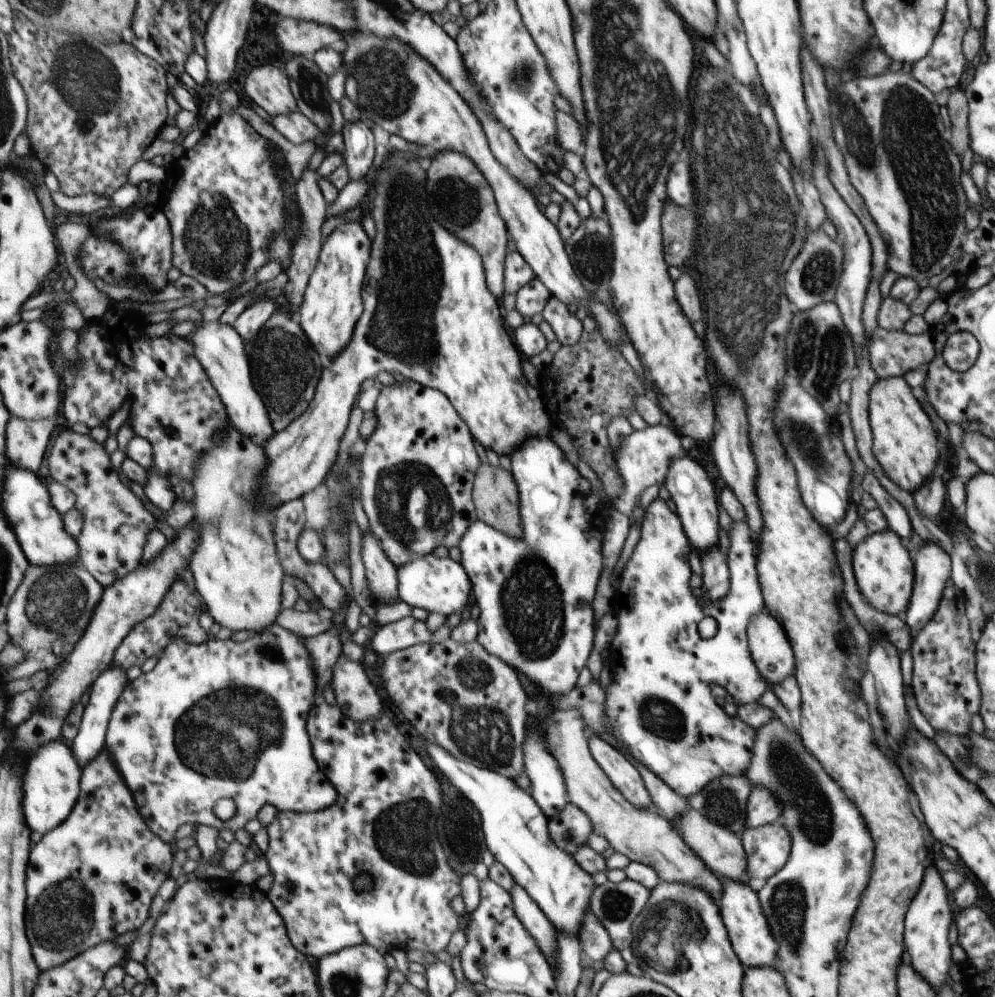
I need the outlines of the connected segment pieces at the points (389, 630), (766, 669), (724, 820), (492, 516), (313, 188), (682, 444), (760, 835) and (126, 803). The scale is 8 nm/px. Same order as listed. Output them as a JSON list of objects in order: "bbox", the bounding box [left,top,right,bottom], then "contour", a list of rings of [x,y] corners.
[{"bbox":[369,616,432,657],"contour":[[[411,616],[397,622],[380,626],[370,640],[369,646],[381,657],[404,650],[405,648],[430,643],[432,634],[425,627],[424,622],[417,621]]]},{"bbox":[746,614,793,688],"contour":[[[755,614],[747,626],[746,638],[756,669],[768,688],[793,670],[793,648],[789,648],[785,634],[771,616]]]},{"bbox":[685,775,751,833],"contour":[[[743,775],[719,777],[685,801],[709,822],[735,833],[745,828],[746,800],[751,789]]]},{"bbox":[472,464,522,539],"contour":[[[490,464],[482,466],[474,473],[472,483],[472,501],[476,510],[477,520],[484,522],[495,531],[501,532],[513,539],[522,538],[522,522],[519,512],[519,490],[510,472],[493,467]]]},{"bbox":[285,168,329,314],"contour":[[[306,168],[306,171],[303,174],[303,177],[298,182],[298,206],[299,212],[301,212],[301,226],[299,234],[296,236],[296,241],[293,243],[293,252],[292,252],[292,263],[290,267],[285,270],[285,273],[288,275],[288,282],[286,284],[285,294],[288,302],[290,303],[289,314],[293,312],[299,312],[301,310],[305,293],[307,292],[310,278],[312,274],[316,271],[318,262],[320,261],[320,256],[322,253],[322,246],[324,245],[323,234],[321,234],[321,228],[327,220],[327,210],[329,210],[329,203],[325,200],[321,188],[319,188],[320,179],[319,172],[309,171]]]},{"bbox":[607,423,686,516],"contour":[[[664,423],[647,426],[644,430],[631,431],[631,434],[623,437],[617,449],[612,450],[618,473],[624,481],[624,494],[611,499],[607,497],[610,506],[620,514],[629,516],[631,510],[637,505],[639,496],[643,491],[652,485],[662,483],[667,475],[670,461],[683,457],[686,453],[686,441],[679,437],[679,434],[672,431],[671,427]]]},{"bbox":[741,822,790,880],"contour":[[[781,822],[745,828],[741,838],[746,854],[746,879],[767,880],[787,860],[790,851],[790,836]]]},{"bbox":[26,749,177,971],"contour":[[[104,749],[94,760],[89,761],[83,769],[82,776],[82,796],[79,797],[78,804],[75,805],[74,812],[57,828],[50,830],[42,839],[34,846],[30,852],[30,865],[28,866],[27,879],[27,910],[31,910],[31,918],[26,918],[27,934],[31,934],[31,942],[35,942],[35,960],[43,971],[55,969],[59,965],[65,965],[69,961],[83,954],[86,950],[94,948],[99,944],[114,941],[121,934],[133,930],[140,930],[150,919],[151,904],[159,892],[159,888],[163,886],[163,882],[174,875],[171,871],[173,862],[177,862],[173,856],[173,843],[167,843],[161,839],[150,828],[142,812],[139,811],[134,792],[130,790],[130,786],[123,777],[121,771],[118,770],[114,756],[107,749]]]}]

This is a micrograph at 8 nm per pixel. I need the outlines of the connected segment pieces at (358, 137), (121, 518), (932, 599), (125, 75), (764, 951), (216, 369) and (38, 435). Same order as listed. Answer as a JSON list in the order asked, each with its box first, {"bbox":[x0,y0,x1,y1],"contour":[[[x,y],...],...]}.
[{"bbox":[342,119,377,181],"contour":[[[363,119],[345,122],[342,132],[346,140],[346,178],[347,181],[357,180],[373,164],[377,144],[373,141],[370,126]]]},{"bbox":[49,429,158,587],"contour":[[[72,429],[64,430],[55,439],[49,454],[49,468],[51,468],[51,476],[54,480],[50,486],[50,493],[55,508],[64,515],[75,508],[84,514],[84,527],[77,540],[85,568],[91,571],[103,587],[115,585],[143,564],[147,540],[158,525],[155,516],[143,506],[143,502],[122,481],[120,474],[114,469],[109,454],[105,452],[103,444],[95,442],[89,434],[78,434]]]},{"bbox":[901,541,950,638],"contour":[[[923,541],[921,546],[915,550],[914,594],[911,596],[911,602],[907,610],[901,614],[905,625],[909,628],[910,638],[914,638],[916,633],[922,630],[923,626],[925,626],[928,621],[931,621],[931,618],[935,615],[945,584],[948,582],[948,579],[950,579],[950,571],[950,556],[945,554],[945,550],[935,545],[935,542]]]},{"bbox":[8,10,171,196],"contour":[[[14,10],[14,29],[11,34],[8,34],[8,38],[10,40],[10,55],[12,60],[12,65],[14,66],[14,71],[16,72],[16,77],[22,82],[22,85],[24,86],[24,89],[26,90],[26,93],[28,94],[28,100],[29,100],[29,122],[26,128],[27,135],[29,136],[29,140],[31,142],[31,150],[32,154],[35,155],[37,159],[40,160],[40,162],[43,164],[45,170],[51,171],[53,174],[56,174],[58,176],[58,179],[62,182],[61,188],[62,192],[67,196],[81,196],[81,194],[95,194],[95,195],[105,195],[105,196],[112,196],[113,193],[117,193],[119,189],[122,189],[125,185],[129,182],[129,170],[143,158],[143,154],[145,154],[145,150],[155,142],[155,138],[158,138],[161,136],[162,128],[167,124],[168,118],[171,116],[170,114],[170,108],[168,106],[168,100],[167,97],[170,94],[170,88],[169,88],[169,82],[168,82],[168,72],[166,71],[166,68],[160,63],[157,62],[154,58],[151,58],[150,56],[147,56],[146,54],[143,54],[135,45],[134,45],[134,39],[133,44],[131,42],[117,42],[117,44],[103,44],[103,42],[99,42],[101,46],[99,46],[99,50],[103,52],[99,52],[99,50],[95,50],[95,48],[91,48],[91,46],[87,46],[87,42],[83,40],[83,36],[79,36],[79,34],[69,34],[69,32],[59,32],[59,34],[55,34],[55,30],[43,30],[41,32],[41,28],[37,28],[25,14],[21,14],[21,12],[17,12],[17,10]]]},{"bbox":[718,878,778,968],"contour":[[[720,878],[723,886],[722,898],[718,902],[722,921],[730,937],[731,946],[743,968],[769,967],[774,968],[778,960],[778,942],[771,932],[767,918],[763,914],[758,895],[751,891],[743,882]]]},{"bbox":[189,320,275,446],"contour":[[[218,320],[201,321],[197,324],[199,328],[190,334],[189,341],[196,346],[196,355],[202,365],[207,366],[207,374],[215,382],[215,388],[219,390],[223,402],[227,402],[227,410],[231,410],[231,422],[247,438],[251,438],[259,446],[265,446],[265,442],[275,434],[275,428],[263,398],[253,386],[251,364],[249,364],[244,338],[234,326],[219,324]]]},{"bbox":[7,418,55,472],"contour":[[[11,418],[11,426],[7,428],[7,456],[19,468],[37,472],[43,466],[43,458],[47,458],[49,435],[55,432],[54,419],[23,420]]]}]

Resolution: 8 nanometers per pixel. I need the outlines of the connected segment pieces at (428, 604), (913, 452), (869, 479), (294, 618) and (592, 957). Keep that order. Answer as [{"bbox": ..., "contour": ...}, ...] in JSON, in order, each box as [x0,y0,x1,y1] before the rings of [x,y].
[{"bbox":[396,553,472,617],"contour":[[[431,553],[396,569],[396,576],[400,601],[411,608],[419,608],[443,617],[461,612],[472,588],[470,578],[460,562],[453,562],[448,557],[436,558]]]},{"bbox":[867,377,937,493],"contour":[[[903,377],[877,378],[868,390],[867,412],[872,434],[871,452],[886,478],[907,493],[919,489],[932,476],[931,470],[937,462],[937,438]]]},{"bbox":[860,474,912,540],"contour":[[[869,474],[863,477],[860,491],[867,492],[877,504],[877,509],[885,516],[888,530],[893,530],[899,538],[908,540],[912,530],[905,510],[882,488],[877,479]]]},{"bbox":[277,607,334,639],"contour":[[[326,607],[321,611],[299,612],[299,610],[285,609],[278,617],[277,623],[294,631],[304,639],[327,633],[334,626],[334,612]]]},{"bbox":[578,908,614,967],"contour":[[[588,908],[582,926],[579,927],[578,943],[580,946],[580,967],[589,967],[593,962],[602,962],[604,956],[614,949],[606,928]]]}]

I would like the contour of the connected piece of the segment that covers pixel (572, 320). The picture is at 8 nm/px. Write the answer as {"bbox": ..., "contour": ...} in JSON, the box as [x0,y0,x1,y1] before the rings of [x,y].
{"bbox":[540,297,582,345],"contour":[[[549,297],[543,310],[540,312],[542,320],[547,322],[561,345],[572,345],[579,340],[582,328],[581,321],[567,309],[567,305],[557,300],[557,297]]]}

